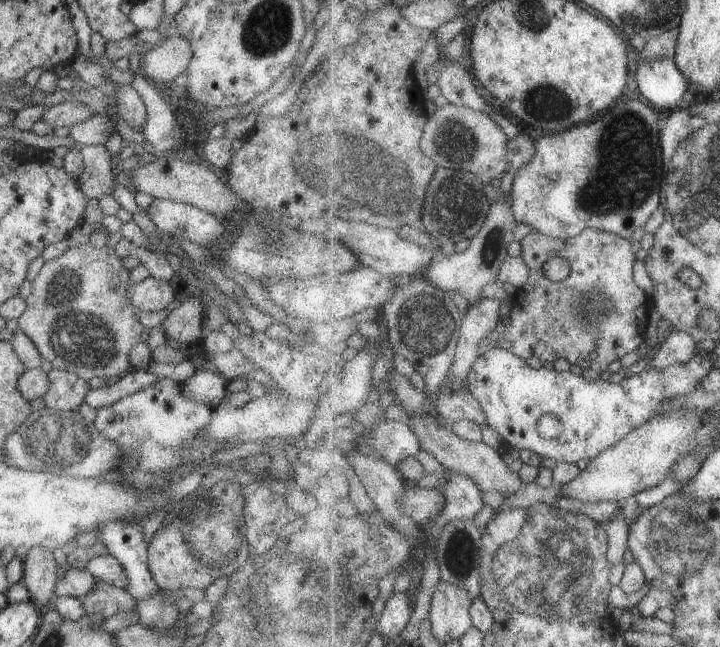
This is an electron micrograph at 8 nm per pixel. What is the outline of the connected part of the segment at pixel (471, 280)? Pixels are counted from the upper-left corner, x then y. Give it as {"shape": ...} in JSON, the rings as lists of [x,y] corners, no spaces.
{"shape":[[[503,197],[492,206],[491,214],[484,229],[475,237],[470,247],[459,254],[452,253],[442,261],[434,261],[427,269],[426,278],[436,287],[443,291],[460,292],[473,307],[484,296],[482,290],[487,284],[499,281],[499,275],[503,263],[509,258],[508,246],[514,242],[518,218],[514,212],[513,202]]]}

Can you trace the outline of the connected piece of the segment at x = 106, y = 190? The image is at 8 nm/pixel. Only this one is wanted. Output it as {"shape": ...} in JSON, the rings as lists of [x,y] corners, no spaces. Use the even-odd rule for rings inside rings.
{"shape":[[[80,145],[82,174],[76,182],[88,195],[112,196],[116,171],[111,165],[110,152],[104,145]]]}

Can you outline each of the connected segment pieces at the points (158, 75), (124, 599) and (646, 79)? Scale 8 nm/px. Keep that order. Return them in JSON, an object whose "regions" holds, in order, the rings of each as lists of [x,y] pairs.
{"regions":[[[[180,35],[168,37],[162,44],[157,44],[155,48],[142,54],[143,60],[141,61],[142,74],[149,79],[155,86],[169,86],[173,81],[186,73],[186,68],[190,64],[192,58],[192,46],[188,40],[182,38]]],[[[98,579],[96,586],[84,596],[82,602],[86,613],[99,616],[103,621],[120,612],[137,610],[136,600],[126,589],[117,588]]],[[[671,57],[642,62],[636,85],[641,97],[664,110],[678,106],[684,100],[684,94],[692,88],[684,70]]]]}

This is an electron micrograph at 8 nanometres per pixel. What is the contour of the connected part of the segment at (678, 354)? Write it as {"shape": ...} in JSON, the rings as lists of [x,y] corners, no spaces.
{"shape":[[[673,330],[671,336],[663,343],[659,352],[651,361],[651,368],[666,370],[672,364],[688,364],[700,352],[694,336],[680,330]]]}

